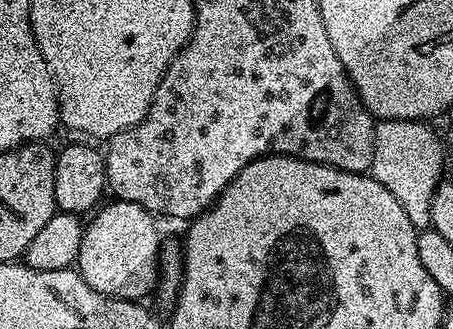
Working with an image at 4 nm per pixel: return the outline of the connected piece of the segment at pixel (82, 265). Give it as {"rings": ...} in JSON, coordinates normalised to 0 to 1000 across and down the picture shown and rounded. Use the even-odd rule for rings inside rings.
{"rings":[[[238,614],[210,635],[203,650],[208,666],[188,678],[168,818],[194,863],[194,875],[212,875],[212,888],[230,888],[249,906],[322,912],[329,894],[342,891],[353,842],[353,763],[360,726],[349,723],[349,687],[340,678],[347,675],[342,653],[298,614]]]}

